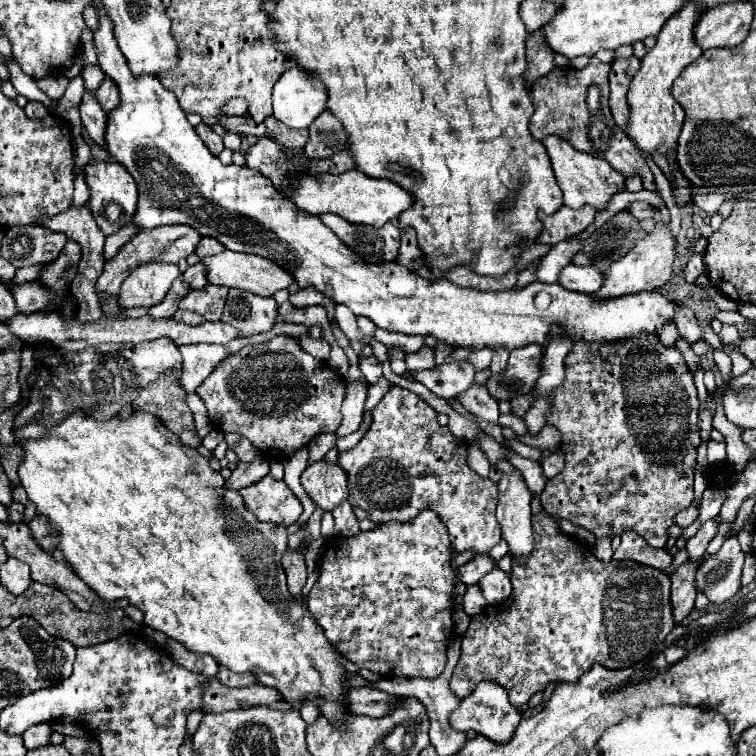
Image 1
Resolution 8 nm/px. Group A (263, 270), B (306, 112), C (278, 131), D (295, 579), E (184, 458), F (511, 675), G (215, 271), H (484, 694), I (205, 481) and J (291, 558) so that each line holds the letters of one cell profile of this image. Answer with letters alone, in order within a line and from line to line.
A G
B
C
D J
E I
F
H

